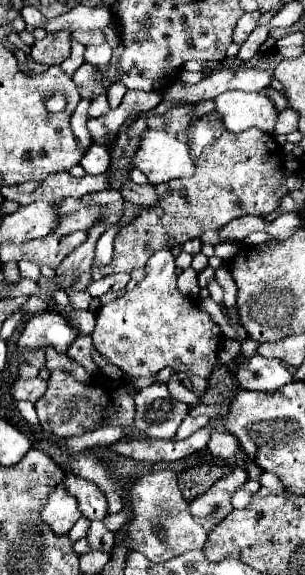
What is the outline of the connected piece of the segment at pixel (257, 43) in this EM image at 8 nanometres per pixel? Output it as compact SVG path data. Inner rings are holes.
M246 40L242 46L240 46L240 52L238 52L238 58L248 62L250 58L256 56L256 52L260 50L260 46L264 44L264 40Z

